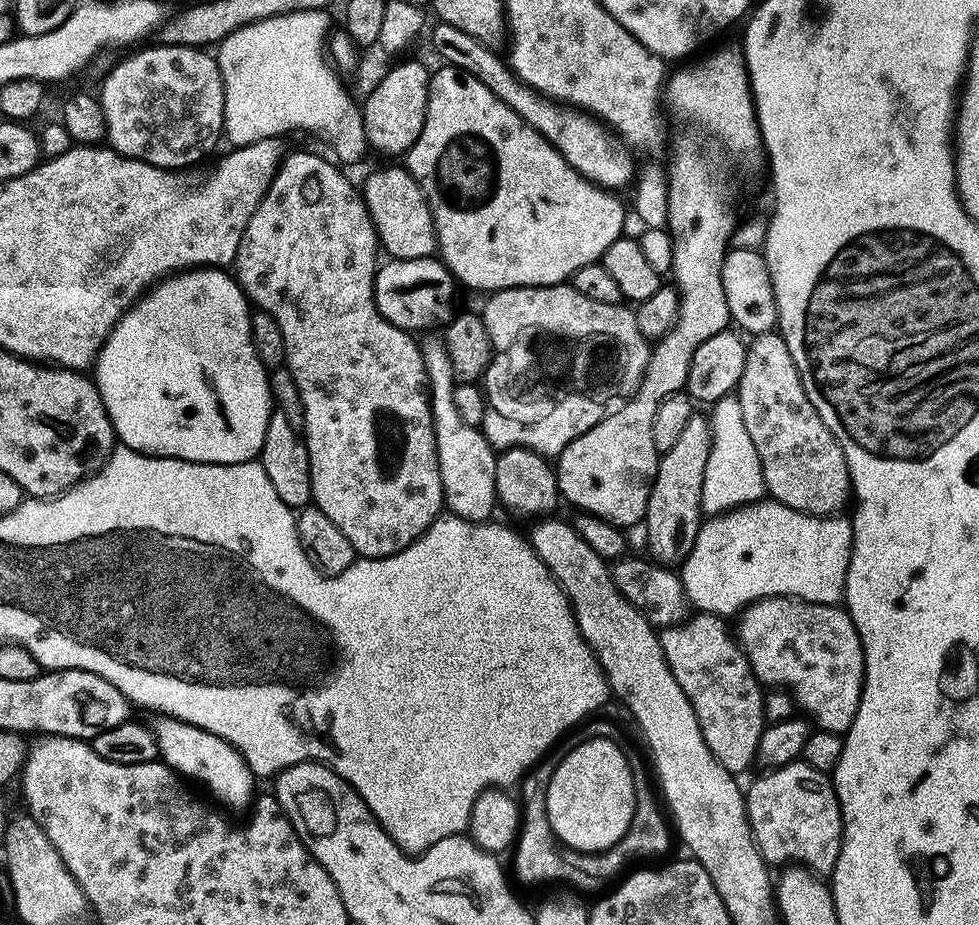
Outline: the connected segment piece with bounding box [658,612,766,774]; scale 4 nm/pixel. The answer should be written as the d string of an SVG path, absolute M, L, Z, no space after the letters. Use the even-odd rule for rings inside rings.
M696 612L679 624L659 629L658 635L662 654L678 686L682 686L686 698L690 698L690 706L694 706L710 754L726 771L741 774L754 764L758 738L766 727L764 692L735 635L724 624L727 624L725 617Z

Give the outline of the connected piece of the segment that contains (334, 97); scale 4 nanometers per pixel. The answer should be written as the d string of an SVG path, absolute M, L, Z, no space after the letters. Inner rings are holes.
M324 10L282 14L242 26L220 41L218 59L224 83L223 135L229 140L229 145L252 144L267 136L283 137L284 132L301 128L304 132L321 132L329 136L328 144L336 151L337 161L352 164L363 158L366 149L364 113L360 110L352 112L352 100L344 93L343 82L336 77L337 69L326 59L326 41L330 36L328 15Z

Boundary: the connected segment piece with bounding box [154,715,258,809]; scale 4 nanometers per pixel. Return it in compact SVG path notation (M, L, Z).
M161 715L157 720L160 721L154 724L154 731L160 751L159 759L173 772L189 781L197 780L198 783L205 784L212 791L211 799L225 809L247 809L253 803L252 787L258 784L258 780L237 748L218 738L218 734L210 734L198 726L177 720L175 716Z

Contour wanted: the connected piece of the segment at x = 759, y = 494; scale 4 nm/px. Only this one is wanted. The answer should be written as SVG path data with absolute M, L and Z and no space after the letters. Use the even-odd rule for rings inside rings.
M735 395L723 396L718 402L718 409L720 408L720 428L718 424L718 431L712 438L712 449L708 455L708 461L706 462L706 474L704 475L704 489L702 490L702 498L704 499L702 508L705 513L719 514L722 512L728 512L732 508L740 508L743 504L753 504L755 500L765 499L766 489L764 487L764 475L762 474L762 462L758 462L758 450L754 450L754 442L750 442L750 434L746 431L746 426L742 422L742 406L739 399Z

